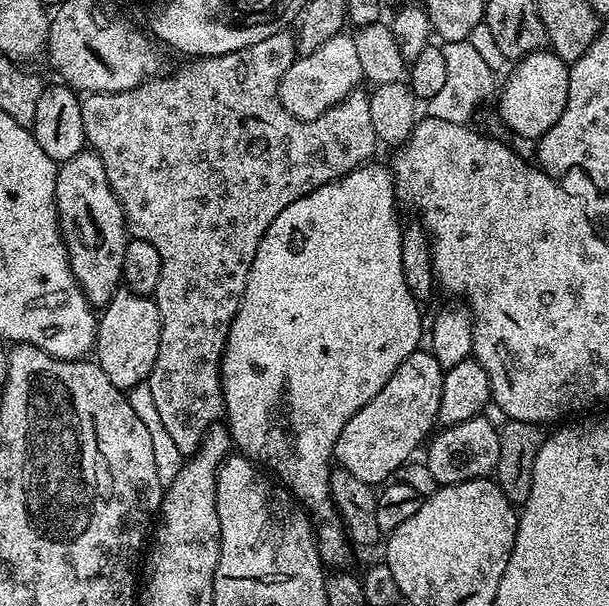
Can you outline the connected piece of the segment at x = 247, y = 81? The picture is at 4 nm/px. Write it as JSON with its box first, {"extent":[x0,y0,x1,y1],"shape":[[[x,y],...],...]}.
{"extent":[80,33,378,456],"shape":[[[291,33],[264,34],[257,37],[250,48],[242,48],[238,52],[219,54],[217,58],[197,58],[188,60],[177,74],[165,73],[147,79],[129,90],[113,94],[89,94],[80,103],[82,108],[82,128],[84,141],[96,151],[102,160],[102,168],[106,168],[106,180],[118,196],[120,206],[124,210],[124,220],[128,223],[128,233],[132,238],[146,240],[146,244],[154,244],[158,248],[158,256],[162,256],[162,276],[158,276],[158,288],[154,295],[158,304],[158,312],[162,320],[162,336],[158,348],[158,360],[154,360],[154,368],[150,372],[146,385],[154,392],[154,405],[158,407],[158,416],[162,416],[162,424],[166,424],[166,432],[178,444],[178,452],[191,456],[204,438],[204,434],[213,424],[225,417],[224,393],[220,387],[220,361],[226,348],[226,340],[230,332],[230,324],[240,307],[240,301],[246,288],[246,280],[250,276],[250,264],[254,264],[254,252],[258,252],[258,244],[262,236],[266,236],[266,228],[274,224],[274,216],[282,212],[294,200],[314,192],[328,182],[339,180],[350,171],[357,170],[373,157],[378,147],[373,121],[370,120],[369,91],[357,88],[350,92],[337,106],[330,108],[320,118],[307,122],[301,118],[290,116],[280,103],[280,77],[290,68],[290,64],[298,57],[296,39]]]}

